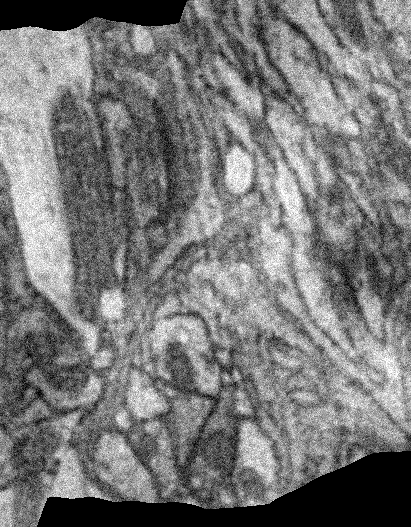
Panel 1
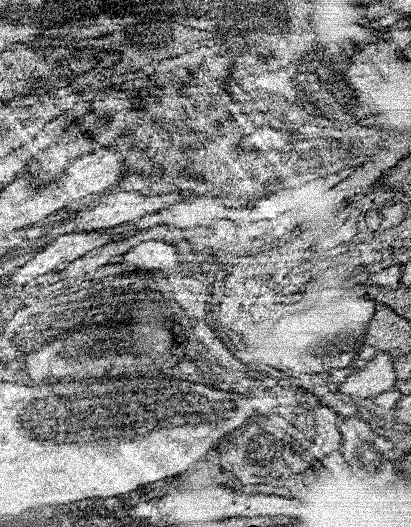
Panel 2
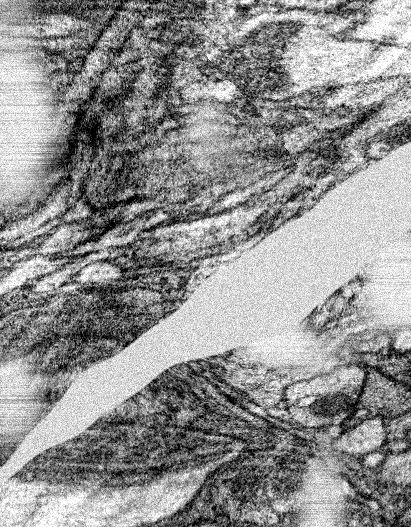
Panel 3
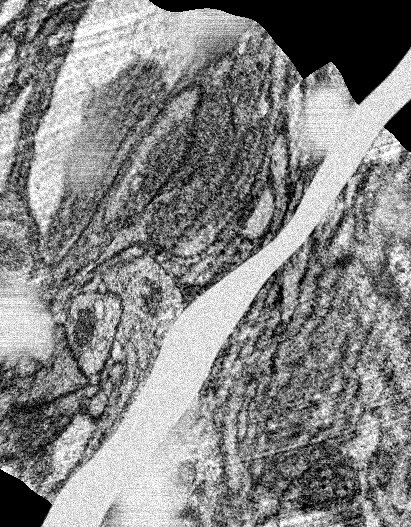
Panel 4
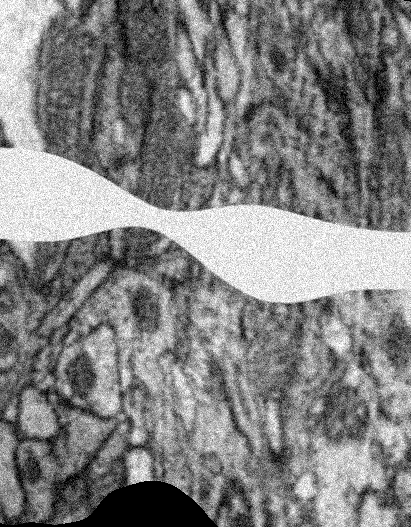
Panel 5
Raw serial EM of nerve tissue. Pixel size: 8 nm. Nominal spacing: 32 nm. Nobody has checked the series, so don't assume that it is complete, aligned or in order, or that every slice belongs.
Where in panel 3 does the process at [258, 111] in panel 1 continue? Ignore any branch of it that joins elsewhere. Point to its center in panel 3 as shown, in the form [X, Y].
[24, 273]

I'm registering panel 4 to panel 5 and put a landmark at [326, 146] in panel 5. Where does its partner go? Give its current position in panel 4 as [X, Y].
[404, 313]

